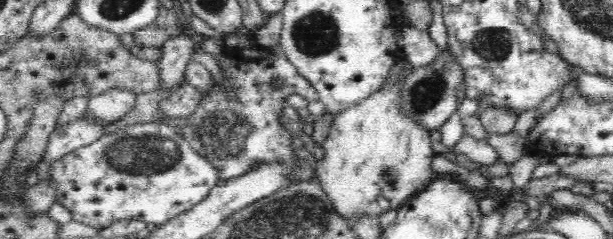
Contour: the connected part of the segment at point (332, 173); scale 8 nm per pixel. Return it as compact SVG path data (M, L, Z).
M405 57L398 61L389 70L389 80L369 98L333 116L329 136L323 142L324 157L315 163L314 173L317 174L323 192L329 197L335 212L342 220L359 220L361 217L379 216L387 210L395 210L411 197L423 192L439 177L439 174L431 169L431 162L436 155L431 149L429 132L413 122L400 108L400 92L409 74L404 70L407 62Z

